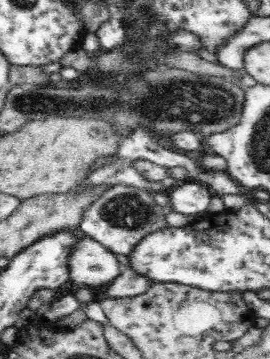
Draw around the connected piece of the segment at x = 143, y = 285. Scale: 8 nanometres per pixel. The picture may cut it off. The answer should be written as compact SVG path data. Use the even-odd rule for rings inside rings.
M129 265L123 267L119 277L113 283L109 283L99 295L101 295L101 298L103 296L125 298L143 295L153 287L155 282L154 279L137 272L135 268L131 268L131 265Z

